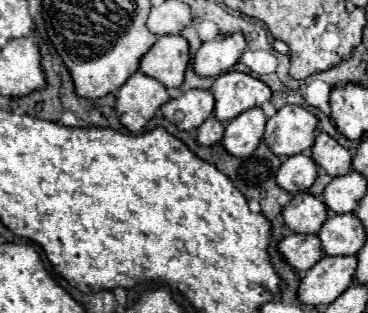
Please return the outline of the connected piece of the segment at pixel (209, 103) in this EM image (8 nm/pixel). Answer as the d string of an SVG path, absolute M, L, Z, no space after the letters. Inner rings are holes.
M192 89L182 93L178 99L170 99L162 113L164 117L184 131L200 127L214 111L214 95L204 89Z

